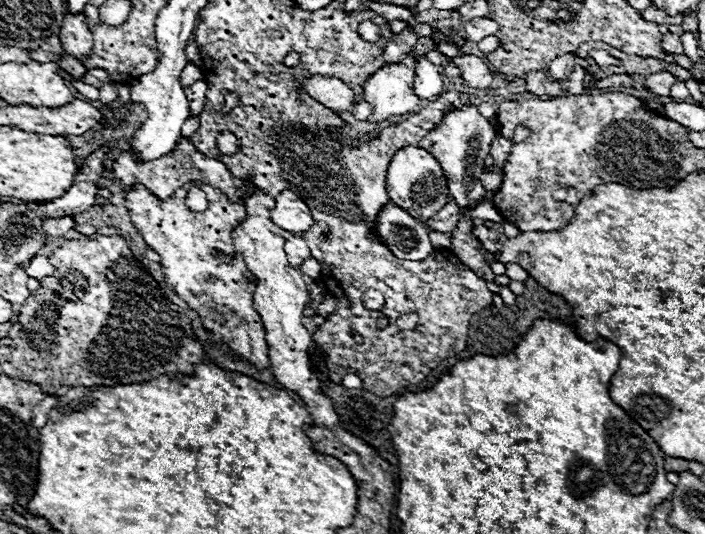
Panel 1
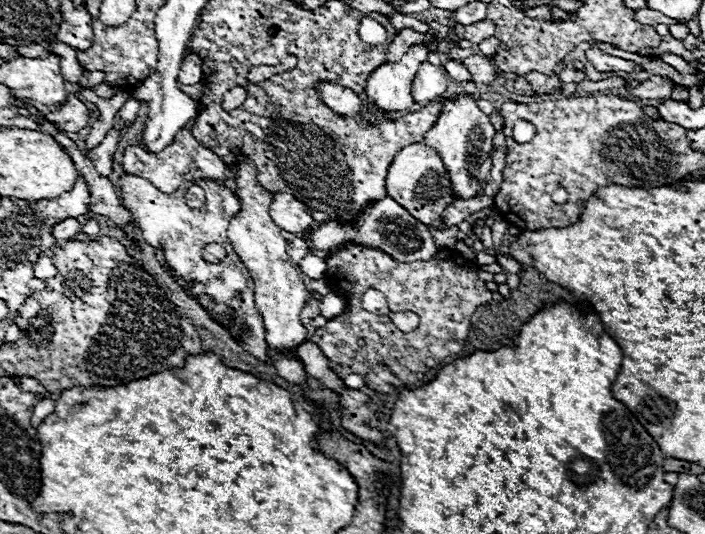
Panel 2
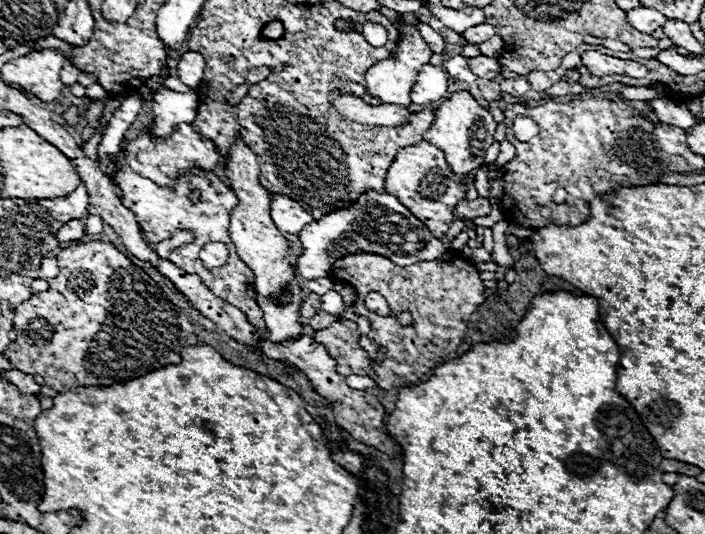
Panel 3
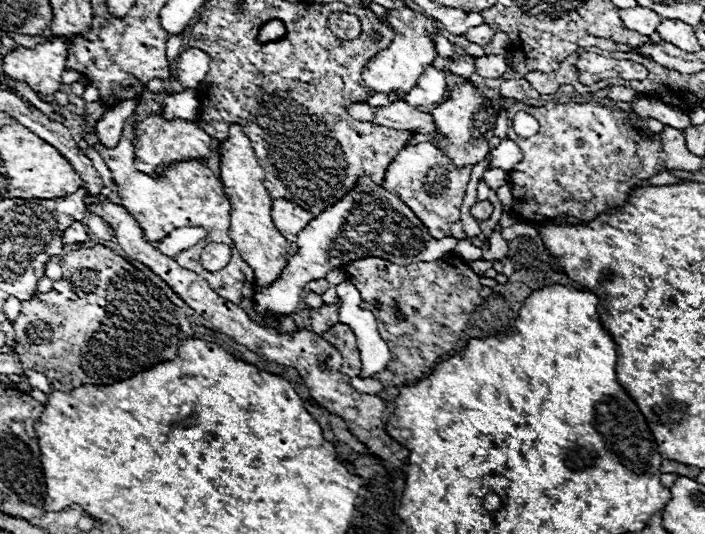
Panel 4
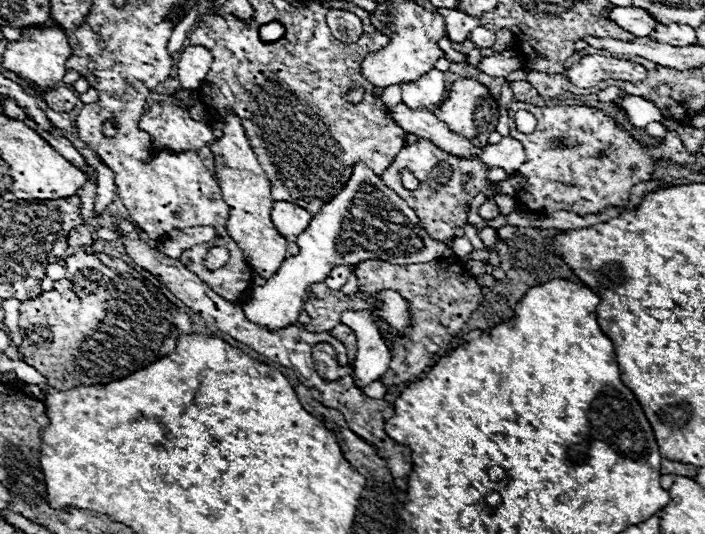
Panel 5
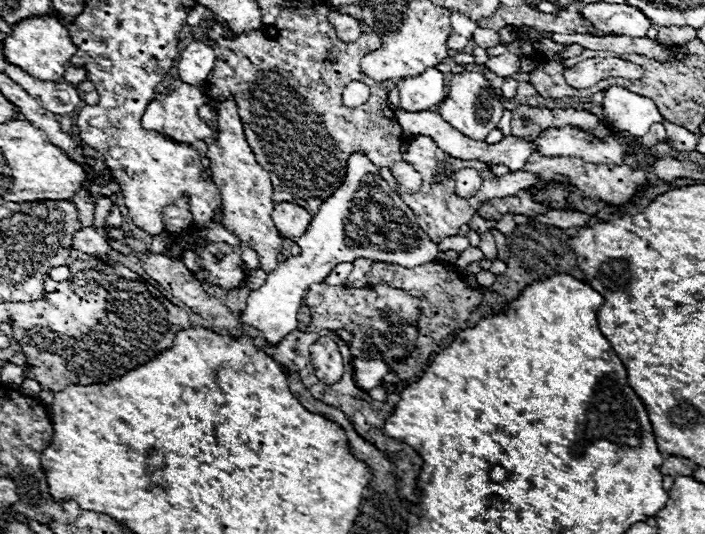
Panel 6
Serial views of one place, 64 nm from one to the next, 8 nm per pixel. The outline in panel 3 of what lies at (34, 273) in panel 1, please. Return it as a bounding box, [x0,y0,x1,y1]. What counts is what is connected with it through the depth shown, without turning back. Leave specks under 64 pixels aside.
[38,258,60,280]

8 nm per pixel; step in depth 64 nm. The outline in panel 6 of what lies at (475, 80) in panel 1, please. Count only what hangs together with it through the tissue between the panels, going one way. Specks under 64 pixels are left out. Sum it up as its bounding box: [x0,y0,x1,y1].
[484,52,522,78]

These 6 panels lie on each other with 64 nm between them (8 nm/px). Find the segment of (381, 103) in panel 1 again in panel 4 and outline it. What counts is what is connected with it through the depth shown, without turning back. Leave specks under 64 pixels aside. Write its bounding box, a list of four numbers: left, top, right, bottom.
[362,8,438,98]

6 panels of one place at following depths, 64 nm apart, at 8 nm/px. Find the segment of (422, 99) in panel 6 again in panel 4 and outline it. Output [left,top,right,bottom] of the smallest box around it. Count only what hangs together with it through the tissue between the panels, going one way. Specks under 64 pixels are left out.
[406,66,446,106]

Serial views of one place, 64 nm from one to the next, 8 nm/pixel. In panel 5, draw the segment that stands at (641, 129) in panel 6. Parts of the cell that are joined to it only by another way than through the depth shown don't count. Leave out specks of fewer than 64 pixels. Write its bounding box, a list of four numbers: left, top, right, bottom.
[618,94,666,128]

